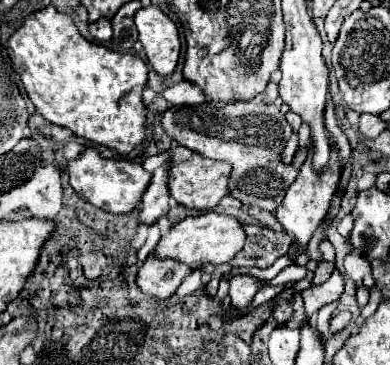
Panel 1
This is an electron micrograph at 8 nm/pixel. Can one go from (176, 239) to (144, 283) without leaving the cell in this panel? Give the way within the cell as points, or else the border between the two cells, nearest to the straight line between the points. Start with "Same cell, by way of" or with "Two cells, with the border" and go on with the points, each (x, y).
Two cells, with the border (154, 252), (158, 257), (161, 257), (162, 259), (172, 258), (176, 261), (181, 261), (182, 263), (185, 263), (188, 267), (190, 267), (191, 270)

